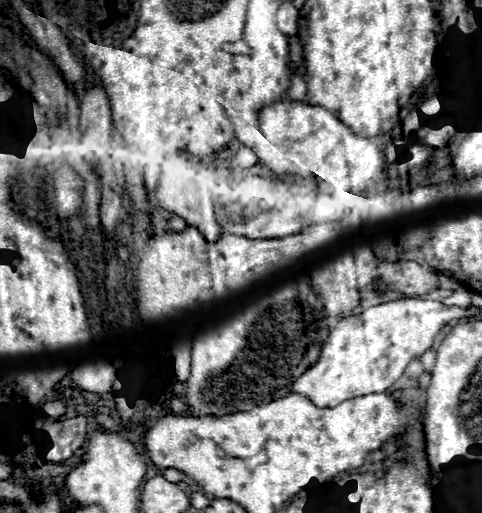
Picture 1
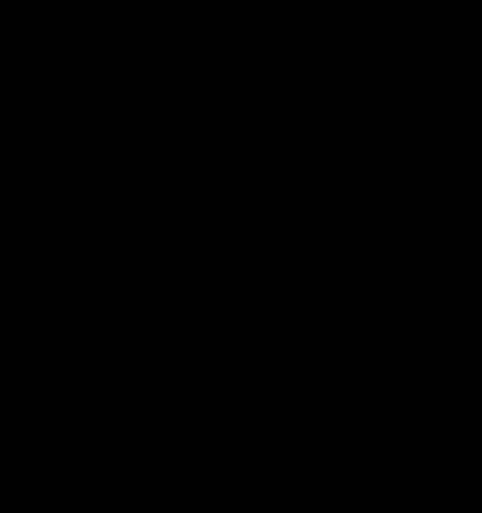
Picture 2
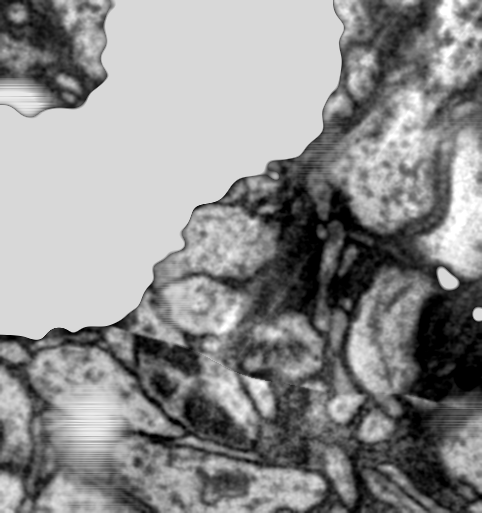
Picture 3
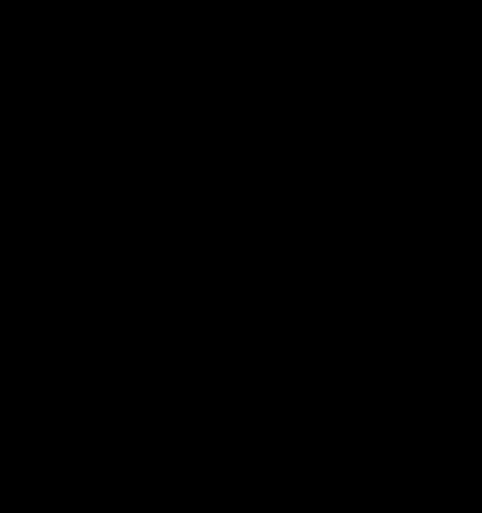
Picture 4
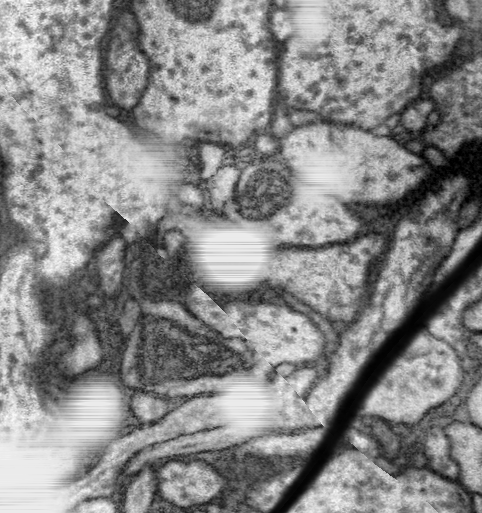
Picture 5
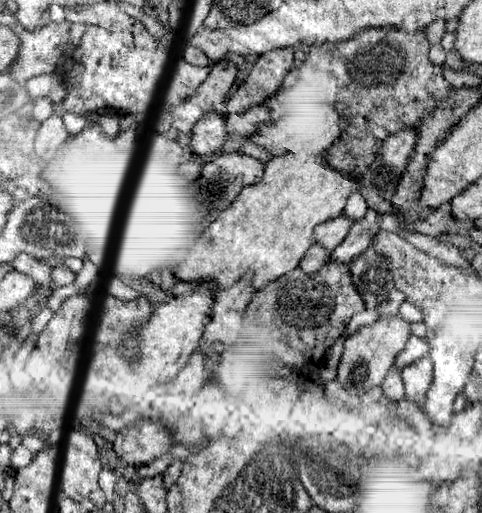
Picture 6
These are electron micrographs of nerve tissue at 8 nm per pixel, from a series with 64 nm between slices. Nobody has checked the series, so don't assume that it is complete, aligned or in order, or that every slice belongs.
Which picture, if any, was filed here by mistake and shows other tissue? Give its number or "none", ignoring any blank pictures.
6

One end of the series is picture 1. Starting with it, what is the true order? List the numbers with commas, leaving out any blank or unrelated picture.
1, 3, 5

